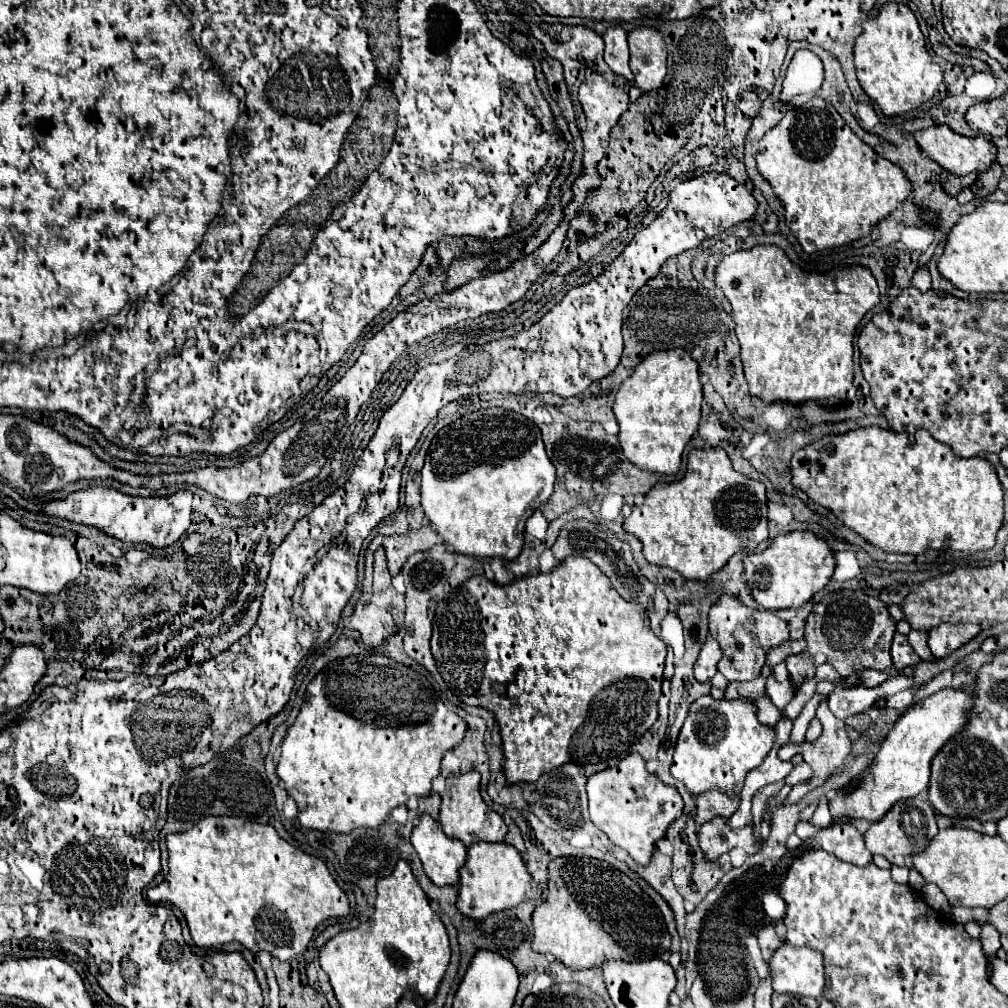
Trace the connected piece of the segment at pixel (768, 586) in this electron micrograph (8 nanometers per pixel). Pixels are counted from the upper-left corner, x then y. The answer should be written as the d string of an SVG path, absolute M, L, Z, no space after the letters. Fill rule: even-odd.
M792 531L772 539L770 547L762 553L744 557L744 571L748 587L756 603L764 609L802 607L820 589L824 589L834 573L836 559L830 545L812 531Z

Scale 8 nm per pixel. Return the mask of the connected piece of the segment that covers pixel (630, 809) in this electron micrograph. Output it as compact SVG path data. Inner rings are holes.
M630 753L618 765L588 777L586 791L592 823L600 827L614 845L628 851L628 855L640 865L650 863L656 841L666 835L666 829L682 815L684 807L678 789L662 783L656 775L650 775L638 753Z

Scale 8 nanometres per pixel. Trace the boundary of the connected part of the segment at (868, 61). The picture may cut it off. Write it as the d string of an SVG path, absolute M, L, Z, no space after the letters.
M886 3L878 15L864 21L864 33L854 45L856 77L864 93L878 103L884 115L902 115L926 103L942 83L942 67L934 63L926 49L916 15L904 3Z

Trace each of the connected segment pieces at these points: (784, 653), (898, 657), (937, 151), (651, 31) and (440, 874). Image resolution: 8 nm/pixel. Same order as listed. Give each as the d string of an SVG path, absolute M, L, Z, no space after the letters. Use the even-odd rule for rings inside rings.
M778 645L778 647L774 647L772 651L768 651L768 659L766 659L766 661L774 667L774 665L782 663L788 655L790 655L790 647L788 647L788 645Z
M896 633L892 639L892 663L898 671L902 671L906 665L916 665L920 661L918 653L912 649L912 645L908 643L906 635Z
M934 125L934 127L922 129L922 131L914 133L914 139L932 161L936 161L938 165L942 165L946 171L950 171L954 175L968 175L972 171L986 171L990 167L990 163L996 159L996 147L988 139L984 139L982 135L978 135L978 137L958 135L952 129L948 129L946 125Z
M636 27L627 35L629 66L640 91L658 89L667 75L667 46L660 29Z
M422 815L412 831L412 845L420 855L424 873L434 885L458 885L460 867L466 863L466 845L444 835L438 821Z

